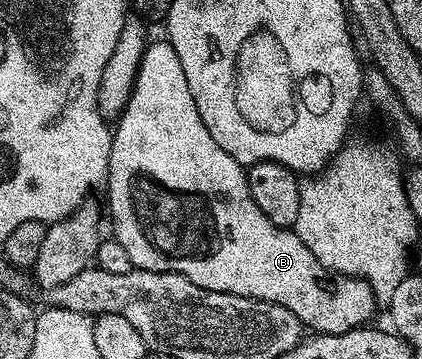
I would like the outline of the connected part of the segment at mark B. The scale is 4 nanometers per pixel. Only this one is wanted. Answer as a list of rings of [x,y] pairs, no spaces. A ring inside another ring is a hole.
[[[167,39],[153,40],[145,47],[129,101],[114,125],[107,185],[114,239],[126,247],[126,255],[130,255],[135,268],[177,273],[206,291],[273,301],[293,313],[301,326],[309,325],[309,330],[316,333],[345,333],[371,322],[368,320],[378,306],[378,298],[365,281],[333,273],[314,259],[310,247],[298,239],[295,231],[278,227],[262,215],[250,195],[245,166],[226,155],[214,143],[214,135],[206,131],[194,95],[190,95],[190,83],[186,83],[178,51]]]

